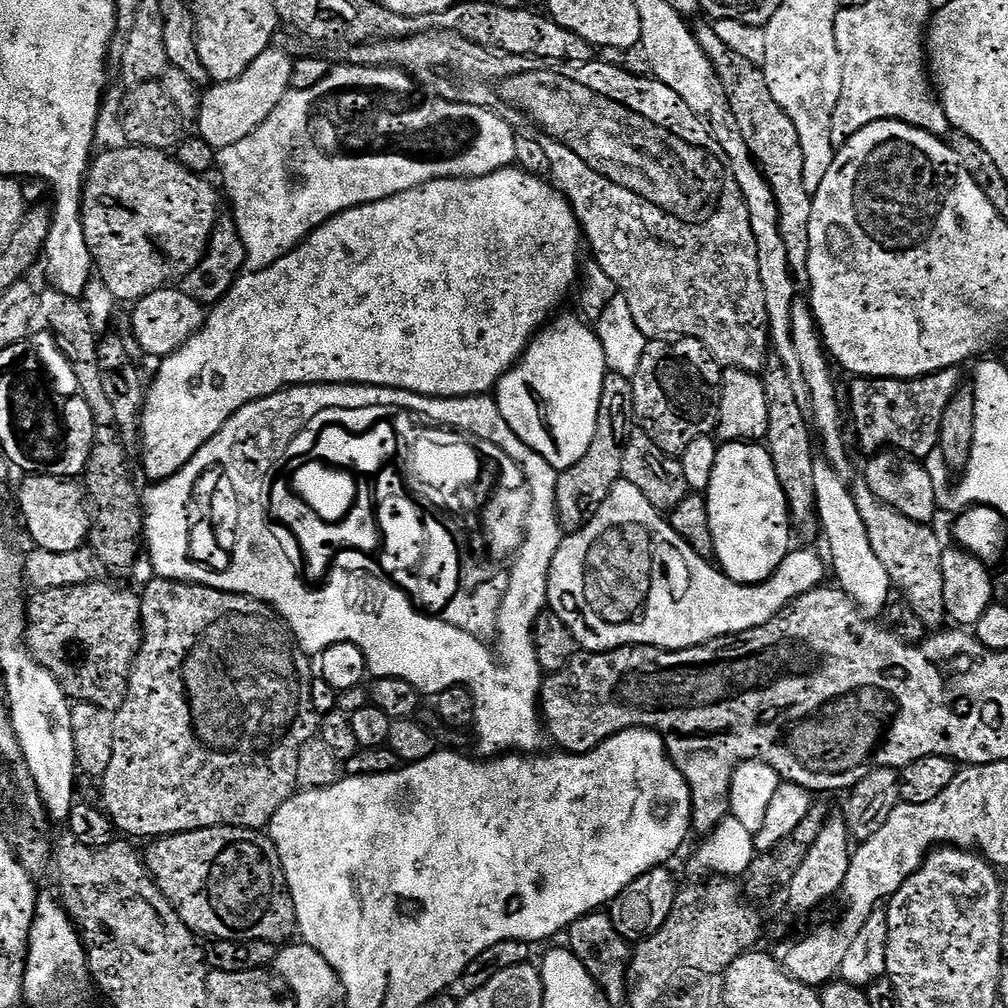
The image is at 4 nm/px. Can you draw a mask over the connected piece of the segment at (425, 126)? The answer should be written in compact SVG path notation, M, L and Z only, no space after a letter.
M345 62L341 68L333 67L318 82L318 86L310 86L310 90L292 90L284 100L276 107L274 114L258 126L255 136L248 140L238 142L234 146L226 146L218 160L218 169L224 175L224 184L228 187L228 196L236 200L240 207L240 213L234 216L236 228L246 250L244 263L247 271L257 272L268 268L278 258L282 258L290 248L295 248L300 241L309 236L315 228L320 228L332 216L339 212L345 212L351 208L357 208L370 202L378 202L382 198L390 198L394 194L402 194L406 190L414 190L431 180L450 180L453 178L471 178L485 176L491 172L497 172L499 168L509 167L516 156L517 133L496 113L482 106L470 106L458 102L446 102L442 98L433 96L424 91L413 77L407 72L395 66L361 66L351 62Z

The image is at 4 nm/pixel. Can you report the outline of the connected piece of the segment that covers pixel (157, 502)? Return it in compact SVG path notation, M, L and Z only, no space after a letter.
M161 480L153 483L152 488L143 489L142 507L144 509L143 543L148 546L148 556L152 559L152 568L161 580L182 580L186 584L205 584L208 588L216 588L216 572L224 572L224 568L198 568L186 560L186 536L188 536L188 520L178 512L178 508L168 508L168 496L172 494L170 482Z

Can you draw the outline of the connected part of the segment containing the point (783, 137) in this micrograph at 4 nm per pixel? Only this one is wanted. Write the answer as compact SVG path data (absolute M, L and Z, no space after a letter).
M711 23L695 25L698 46L710 58L722 86L726 90L726 98L730 102L730 110L734 114L734 122L738 122L738 130L742 130L742 138L746 138L746 146L752 159L760 165L768 185L772 187L774 198L778 202L778 218L782 230L782 246L786 246L786 258L792 267L792 275L797 285L804 286L808 282L808 255L810 254L810 210L813 193L806 190L806 182L802 178L802 142L798 142L798 130L794 130L794 122L774 102L770 94L770 86L766 86L763 67L746 62L742 54L734 54L722 38L718 38L715 27Z

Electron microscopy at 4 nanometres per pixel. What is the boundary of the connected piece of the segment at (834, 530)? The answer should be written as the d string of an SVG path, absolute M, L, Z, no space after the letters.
M817 459L814 466L814 494L816 495L816 515L822 536L828 539L830 568L836 571L835 583L856 603L857 608L868 614L880 612L888 604L888 595L894 592L890 574L878 562L878 554L870 546L870 534L862 526L862 514L858 514L856 497L846 483L845 477L837 472L827 460Z

